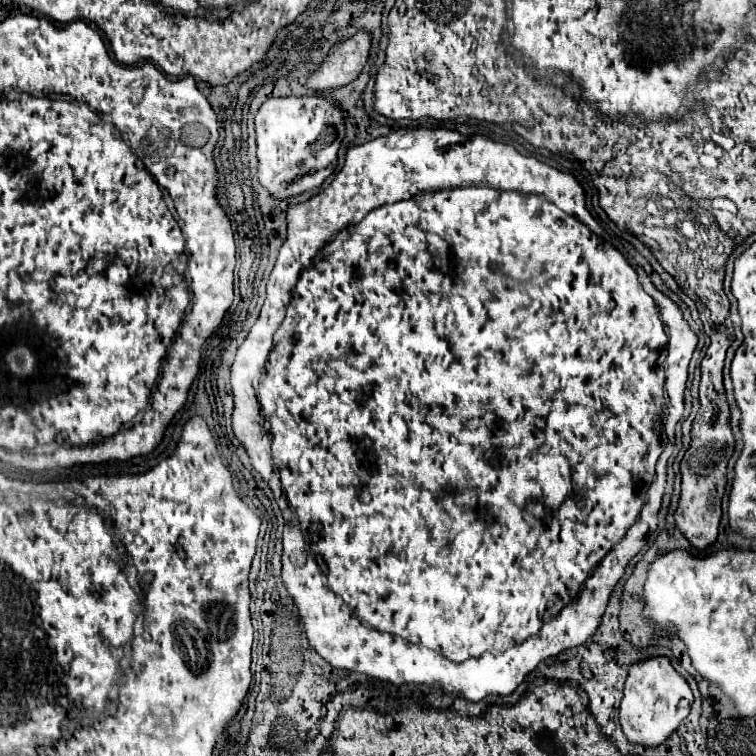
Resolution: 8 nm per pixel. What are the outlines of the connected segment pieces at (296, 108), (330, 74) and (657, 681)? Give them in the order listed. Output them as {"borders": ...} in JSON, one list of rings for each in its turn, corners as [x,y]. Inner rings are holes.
{"borders":[[[[312,95],[312,97],[276,97],[262,103],[256,113],[256,155],[258,155],[258,179],[278,199],[286,199],[304,191],[310,191],[334,171],[336,153],[344,139],[344,111],[332,97]]],[[[364,29],[356,31],[356,35],[346,39],[336,51],[332,51],[324,59],[320,69],[306,79],[306,85],[316,93],[322,93],[326,89],[342,87],[354,81],[368,61],[370,47],[372,35]]],[[[666,657],[636,661],[628,667],[628,677],[624,683],[624,699],[620,705],[622,731],[632,743],[646,747],[660,745],[688,717],[692,701],[694,697],[688,683],[682,675],[678,675]]]]}

